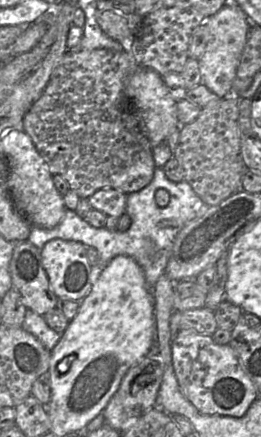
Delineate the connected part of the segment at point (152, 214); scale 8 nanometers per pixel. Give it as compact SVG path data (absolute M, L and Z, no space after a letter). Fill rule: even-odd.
M156 167L153 178L147 186L137 192L127 194L126 213L131 218L131 225L126 231L110 231L105 227L93 227L75 211L66 209L63 219L54 228L32 226L27 241L39 249L42 249L48 241L56 238L80 242L86 247L95 248L98 251L99 260L98 264L92 267L92 284L114 257L129 256L142 268L148 288L154 296L155 283L165 273L177 234L189 221L201 216L208 207L210 206L202 201L188 182L185 180L178 183L172 182L167 178L162 167ZM159 189L164 189L169 193L169 202L165 207L159 207L156 204L155 193Z

